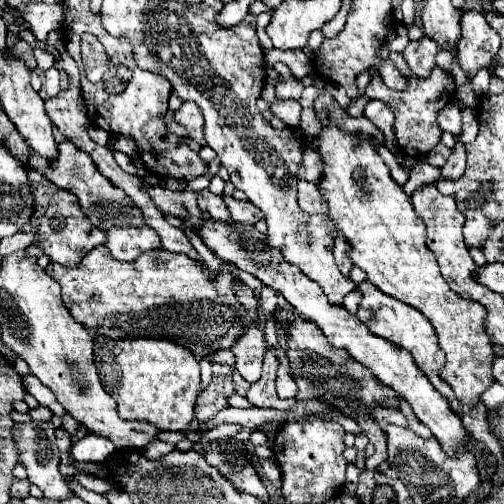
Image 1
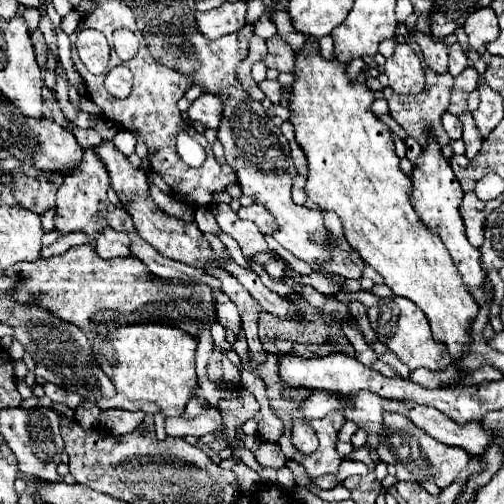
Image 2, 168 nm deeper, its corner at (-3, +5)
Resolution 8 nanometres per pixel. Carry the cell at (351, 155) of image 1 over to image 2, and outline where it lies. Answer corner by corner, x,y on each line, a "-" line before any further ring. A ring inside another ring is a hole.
306,41
304,53
296,57
294,75
294,97
290,99
288,107
292,109
296,141
308,157
308,199
312,199
326,211
334,211
342,219
344,235
352,249
358,251
360,257
382,275
384,283
392,289
394,295
412,299
424,311
430,321
434,339
442,343
450,351
452,361
458,363
460,357
466,357
470,353
470,343
474,343
470,325
478,315
478,305
474,303
474,297
466,291
466,287
462,287
462,277
458,275
458,269
454,267
454,261
450,259
446,247
440,243
438,235
424,227
410,203
410,177
406,177
398,167
400,159
394,153
390,129
368,109
374,101
374,93
364,85
364,73
360,73
358,83
350,83
346,79
346,65
342,65
340,61
322,59
322,55
316,53

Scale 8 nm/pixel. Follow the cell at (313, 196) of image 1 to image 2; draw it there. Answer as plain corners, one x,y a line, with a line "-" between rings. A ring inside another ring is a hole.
298,175
294,179
294,185
292,185
292,199
298,203
298,205
304,205
306,203
306,193
304,193
304,183
306,183
306,177

